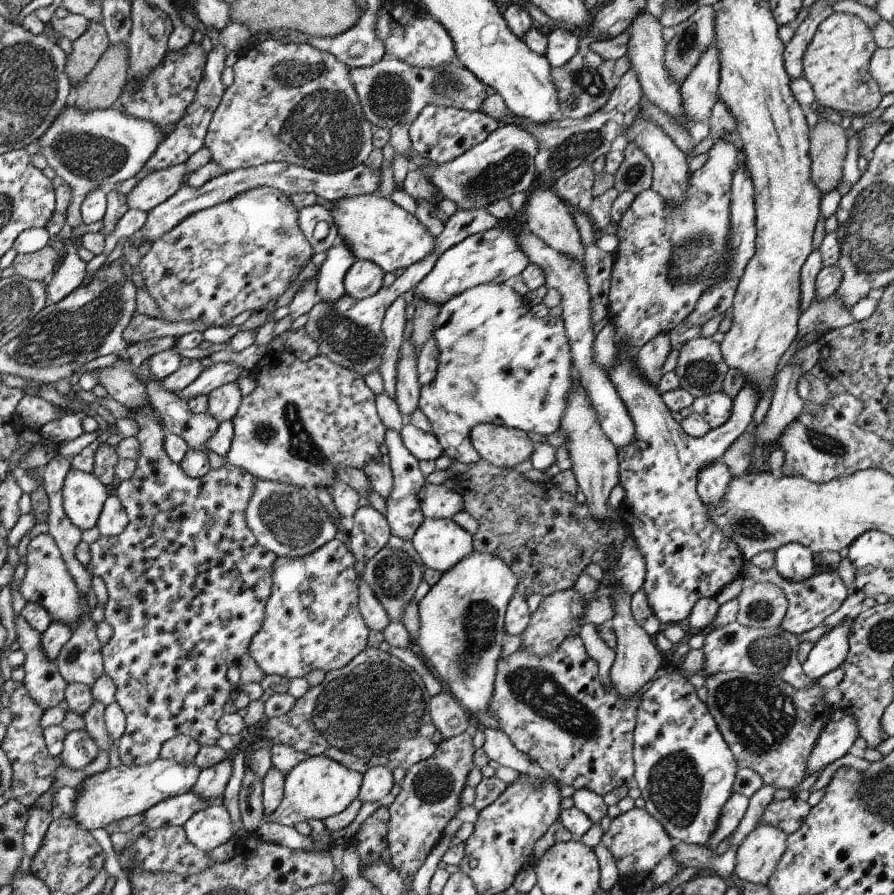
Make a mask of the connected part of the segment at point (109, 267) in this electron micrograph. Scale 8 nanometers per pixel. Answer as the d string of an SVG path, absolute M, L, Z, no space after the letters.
M124 255L113 263L104 263L92 276L92 281L81 285L60 303L45 305L36 313L32 322L9 340L2 349L18 364L48 368L76 362L79 366L98 358L114 354L117 358L129 360L128 344L122 337L124 328L132 320L136 310L134 283L124 275Z

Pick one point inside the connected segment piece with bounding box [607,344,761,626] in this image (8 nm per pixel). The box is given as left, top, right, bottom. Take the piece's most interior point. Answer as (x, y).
(687, 557)

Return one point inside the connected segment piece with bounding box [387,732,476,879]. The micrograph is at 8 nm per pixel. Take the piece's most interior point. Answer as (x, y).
(431, 791)

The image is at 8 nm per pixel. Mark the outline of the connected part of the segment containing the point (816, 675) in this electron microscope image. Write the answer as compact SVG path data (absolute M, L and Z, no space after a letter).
M844 620L826 631L826 634L814 644L808 658L803 662L804 672L813 682L817 682L844 662L849 651L849 636L853 624L854 620Z

